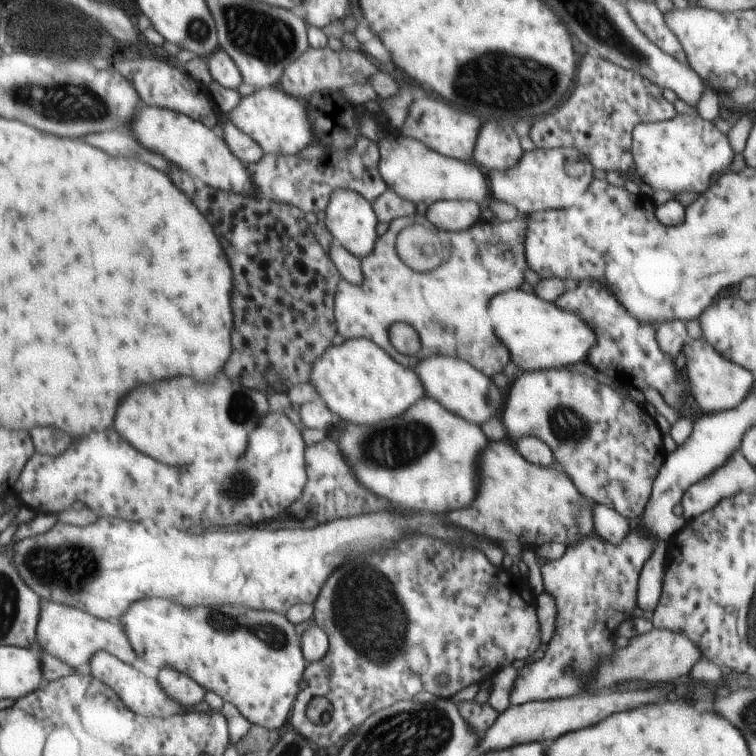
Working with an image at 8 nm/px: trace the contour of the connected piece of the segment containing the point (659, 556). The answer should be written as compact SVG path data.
M660 541L656 544L652 556L646 560L640 580L638 580L638 608L642 608L645 613L654 612L654 606L659 603L661 592L663 591L662 577L664 576L666 566L666 554L670 552L670 543Z

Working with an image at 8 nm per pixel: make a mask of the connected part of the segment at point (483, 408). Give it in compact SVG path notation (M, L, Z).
M432 356L422 362L418 362L413 368L416 376L420 378L426 394L440 402L448 412L466 419L474 424L482 424L490 417L500 415L500 410L505 403L501 390L494 385L491 377L476 370L470 363L444 356Z

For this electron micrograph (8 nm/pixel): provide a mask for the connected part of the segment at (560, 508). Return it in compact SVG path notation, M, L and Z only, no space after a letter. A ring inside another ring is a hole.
M490 440L486 450L482 450L482 456L478 458L478 494L474 502L466 508L462 507L462 510L445 513L445 522L493 541L506 554L512 554L512 552L516 554L520 548L542 546L546 542L574 544L592 532L590 502L582 498L582 494L576 492L572 480L566 476L565 472L554 466L536 468L518 454L515 445L512 448L508 446L508 442L494 442L494 440Z

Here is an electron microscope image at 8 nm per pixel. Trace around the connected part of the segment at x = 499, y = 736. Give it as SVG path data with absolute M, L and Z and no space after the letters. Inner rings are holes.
M649 689L648 692L640 692L640 690L614 692L614 690L608 690L608 692L602 692L602 694L582 694L582 696L576 694L576 696L570 696L570 698L564 698L564 700L511 705L503 713L500 713L496 722L480 736L479 752L487 753L488 751L509 749L524 743L546 745L552 740L556 740L558 736L570 732L570 730L592 726L594 722L600 722L602 718L606 718L614 712L632 710L632 708L638 708L640 704L660 700L662 696L664 696L664 692L660 692L660 690Z

